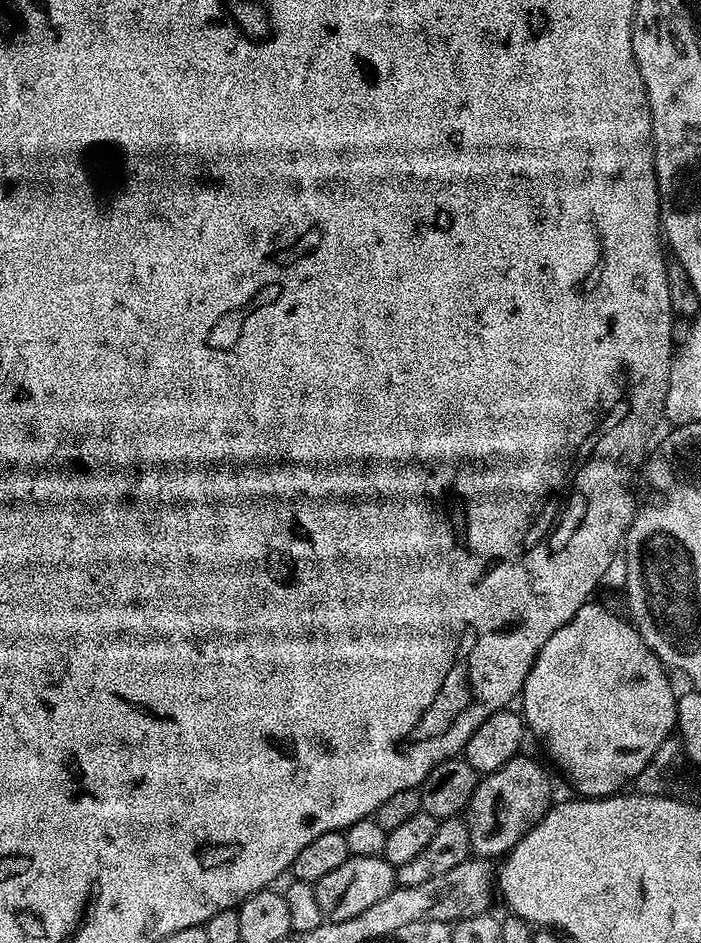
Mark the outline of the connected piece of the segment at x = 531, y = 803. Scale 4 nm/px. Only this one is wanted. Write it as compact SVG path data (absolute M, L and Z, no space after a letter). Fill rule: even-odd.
M518 754L504 768L487 773L477 783L466 809L468 843L480 858L503 857L548 813L553 803L552 784L544 768L525 754Z

